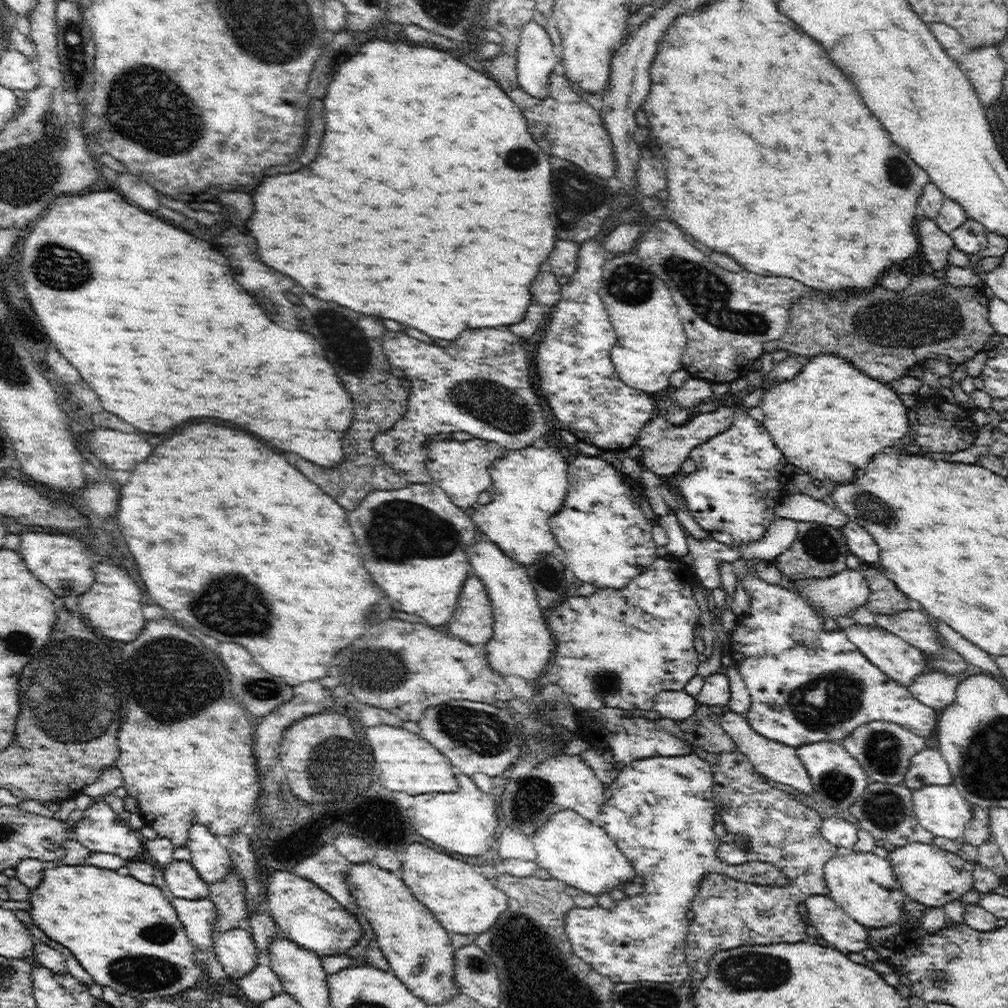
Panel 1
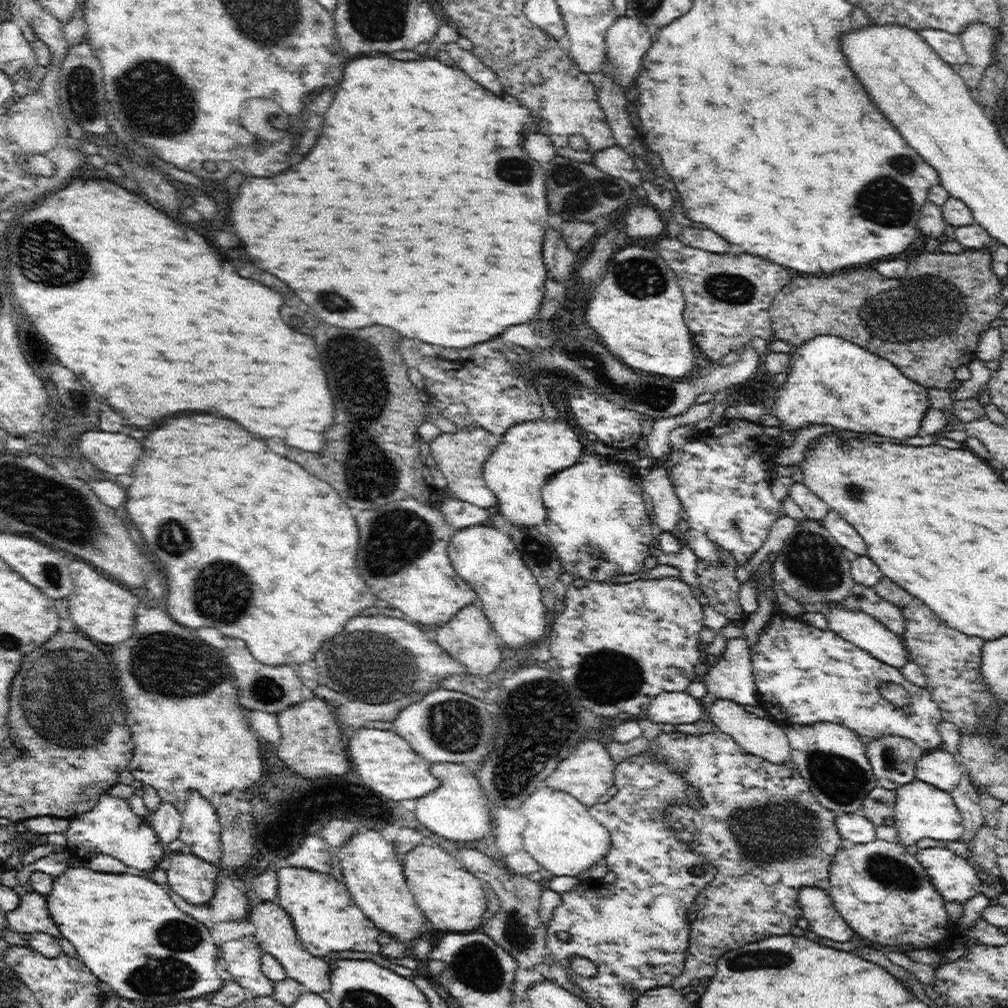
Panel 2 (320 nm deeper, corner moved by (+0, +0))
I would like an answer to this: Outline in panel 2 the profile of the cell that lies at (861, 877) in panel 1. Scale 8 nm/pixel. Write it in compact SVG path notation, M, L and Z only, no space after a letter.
M881 839L866 844L858 843L853 848L839 848L829 866L829 897L844 920L864 938L879 942L884 946L911 944L915 949L935 949L943 953L960 938L959 926L950 921L944 899L932 885L926 869L902 843L892 843Z

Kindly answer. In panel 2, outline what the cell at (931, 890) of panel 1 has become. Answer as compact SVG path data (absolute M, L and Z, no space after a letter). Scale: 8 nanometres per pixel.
M947 847L921 848L915 857L944 902L962 904L980 893L982 880L970 858L964 859Z

